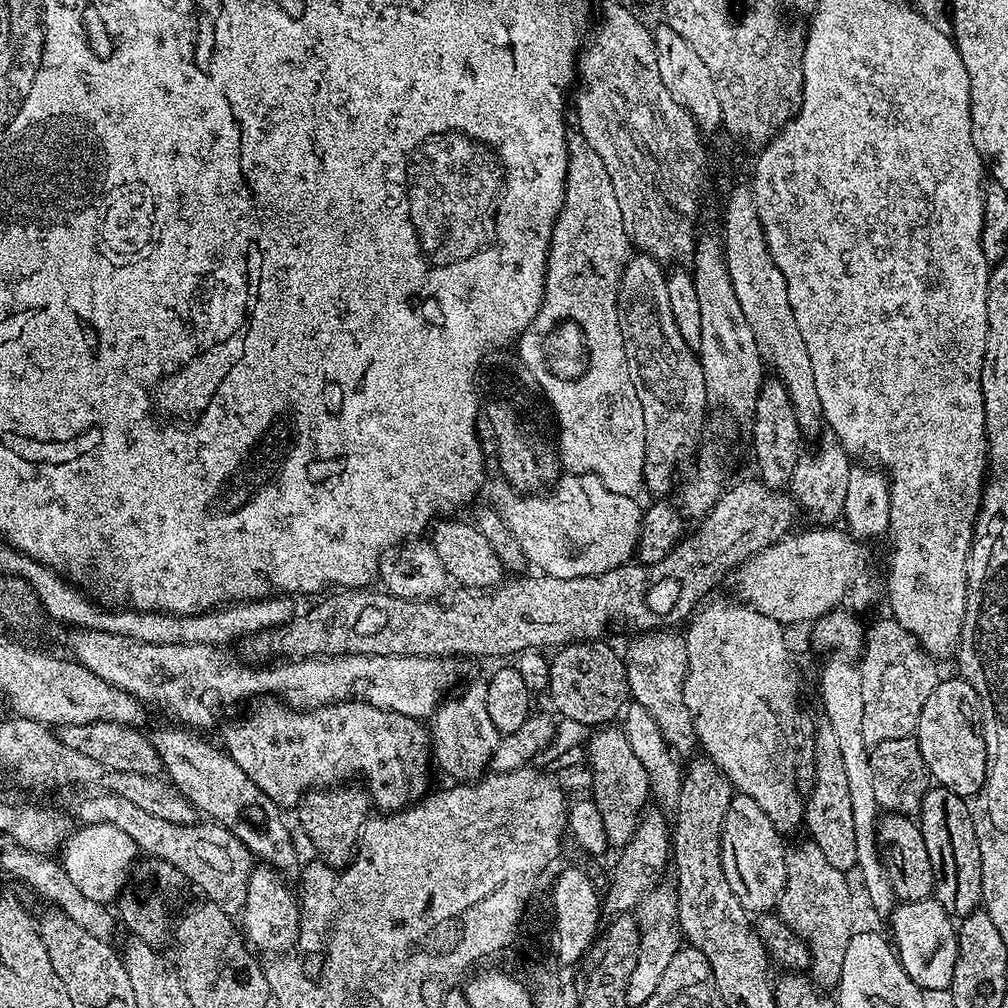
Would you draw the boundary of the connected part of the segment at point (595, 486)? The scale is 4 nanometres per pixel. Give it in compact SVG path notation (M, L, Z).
M589 472L564 474L543 494L505 491L495 507L518 542L525 561L543 575L563 580L597 576L621 568L636 555L642 508L633 497L606 490L602 478Z

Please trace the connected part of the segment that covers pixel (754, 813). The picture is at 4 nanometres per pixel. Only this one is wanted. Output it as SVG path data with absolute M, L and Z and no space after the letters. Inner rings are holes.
M733 795L730 806L726 810L720 857L722 870L726 874L726 882L730 882L730 890L734 890L734 898L749 914L768 914L780 903L780 895L786 886L786 847L782 834L766 818L766 810L758 806L749 796Z

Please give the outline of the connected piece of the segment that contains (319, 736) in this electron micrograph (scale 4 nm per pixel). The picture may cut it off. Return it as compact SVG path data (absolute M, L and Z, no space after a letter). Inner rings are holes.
M346 700L338 704L329 704L321 706L315 710L296 711L280 702L260 702L256 709L249 714L248 720L244 720L241 724L228 724L224 728L224 743L222 748L228 754L230 759L242 768L243 773L254 782L258 789L262 790L263 794L268 795L276 805L281 809L287 810L288 807L299 805L302 794L309 790L323 790L333 786L343 785L345 782L352 782L355 776L361 776L363 787L366 789L371 803L376 804L381 808L381 813L384 814L399 814L409 806L415 805L417 802L425 799L424 791L428 788L428 760L430 764L430 732L427 727L424 728L419 719L415 716L403 716L397 712L387 712L381 708L375 708L369 704L365 704L359 700Z

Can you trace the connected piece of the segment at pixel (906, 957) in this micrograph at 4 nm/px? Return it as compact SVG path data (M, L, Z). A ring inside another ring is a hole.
M935 899L919 900L913 904L901 903L890 917L892 932L890 940L900 957L900 965L906 974L925 993L942 993L951 986L957 953L957 929L953 917L944 913L941 904Z

